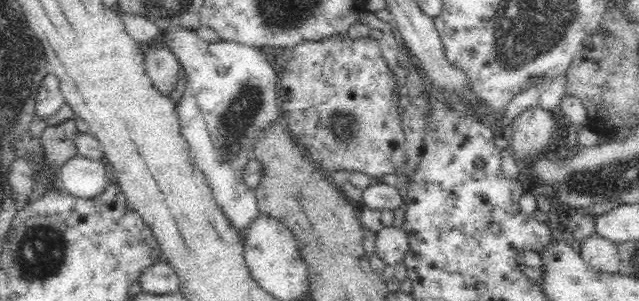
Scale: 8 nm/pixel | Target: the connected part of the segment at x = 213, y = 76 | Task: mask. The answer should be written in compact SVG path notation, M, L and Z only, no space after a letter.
M167 26L160 30L159 38L164 38L166 46L178 57L186 75L184 96L180 104L175 106L181 135L192 151L196 166L204 173L212 187L216 204L232 221L232 225L242 232L259 213L256 189L244 183L244 169L248 162L254 159L256 144L266 139L274 124L281 120L280 101L276 92L279 71L272 67L267 54L261 48L220 39L205 41L198 35L197 29Z

